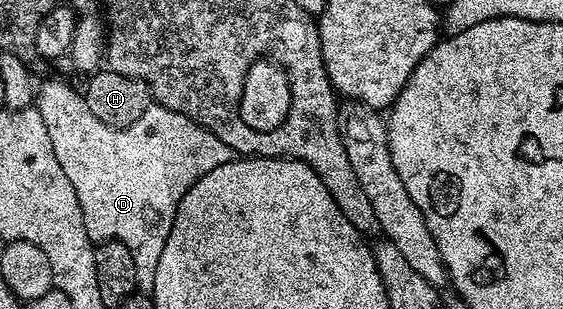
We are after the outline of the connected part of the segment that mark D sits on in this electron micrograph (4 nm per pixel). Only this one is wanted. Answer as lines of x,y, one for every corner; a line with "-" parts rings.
56,78
39,83
34,105
50,132
54,156
58,156
58,164
62,164
62,172
66,172
66,180
70,180
72,185
82,229
93,243
114,241
126,244
126,248
130,248
130,256
134,256
139,289
151,292
158,256
162,256
162,248
166,248
166,236
170,236
182,196
186,196
186,192
190,192
192,185
202,180
206,172
214,172
218,164
232,161
234,151
222,144
222,140
218,140
218,136
214,136
214,132
205,126
199,126
194,120
155,104
148,106
146,112
142,112
142,116
138,116
138,120
134,120
134,124
125,130
110,128
110,124
102,124
102,120
98,120
98,116
86,108
79,93
64,94
64,86

